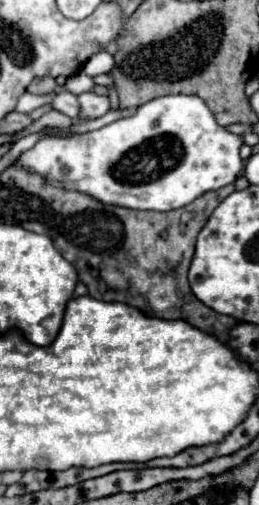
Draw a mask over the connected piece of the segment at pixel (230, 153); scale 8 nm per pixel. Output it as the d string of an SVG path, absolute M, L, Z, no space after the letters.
M165 95L165 97L157 97L157 99L153 99L153 101L145 103L145 105L141 105L141 107L137 109L135 115L123 117L123 119L119 119L119 121L113 121L113 123L109 123L109 125L97 129L97 131L73 135L73 137L69 137L69 139L45 137L45 139L41 139L39 143L35 143L33 149L25 151L25 153L19 157L17 165L25 167L25 169L29 169L29 171L33 171L33 173L43 175L51 185L57 185L57 187L63 187L63 189L73 189L73 191L83 191L83 193L87 193L87 195L91 195L91 197L95 197L95 199L99 199L101 203L107 203L107 205L121 205L121 207L129 207L129 209L171 211L171 209L179 209L179 207L191 203L193 199L197 199L197 197L203 195L205 191L215 191L215 189L221 189L221 187L233 183L233 181L239 177L239 173L243 171L243 159L241 159L241 155L239 155L241 145L243 145L241 135L231 133L231 131L227 131L225 127L219 127L217 121L215 121L215 117L213 117L213 113L211 113L211 109L207 107L207 103L205 103L201 97L197 97L197 95Z

